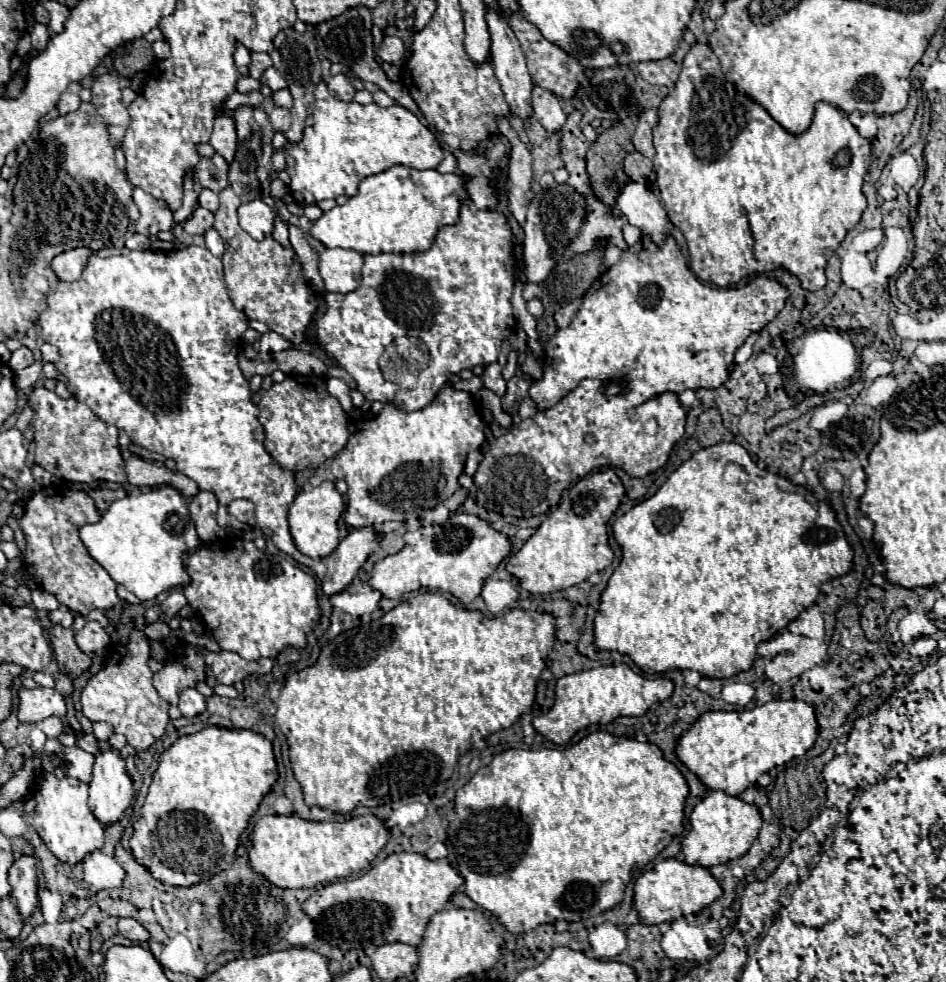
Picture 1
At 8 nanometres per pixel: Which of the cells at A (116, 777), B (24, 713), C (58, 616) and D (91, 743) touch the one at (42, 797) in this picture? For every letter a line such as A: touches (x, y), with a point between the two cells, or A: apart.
A: touches (91, 809)
B: apart
C: apart
D: apart

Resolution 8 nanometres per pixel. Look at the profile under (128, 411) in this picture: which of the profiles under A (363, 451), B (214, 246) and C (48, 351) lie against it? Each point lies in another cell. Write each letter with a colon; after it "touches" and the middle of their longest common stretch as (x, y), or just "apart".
A: touches (359, 527)
B: touches (211, 252)
C: touches (55, 346)

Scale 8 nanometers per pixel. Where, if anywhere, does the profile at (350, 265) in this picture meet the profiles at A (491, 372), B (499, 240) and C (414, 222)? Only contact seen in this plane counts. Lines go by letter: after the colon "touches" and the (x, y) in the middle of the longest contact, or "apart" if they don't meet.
A: apart
B: touches (352, 290)
C: touches (346, 248)

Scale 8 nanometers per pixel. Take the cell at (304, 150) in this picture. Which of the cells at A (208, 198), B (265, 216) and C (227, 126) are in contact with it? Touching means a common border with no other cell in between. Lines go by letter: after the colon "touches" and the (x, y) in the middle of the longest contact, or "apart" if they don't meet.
A: apart
B: apart
C: apart

